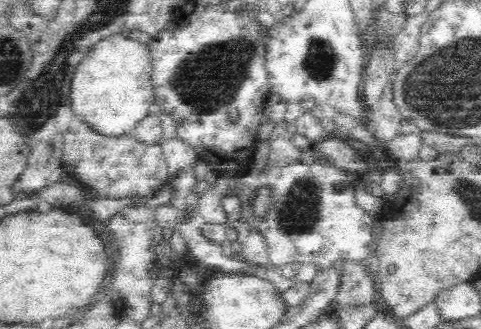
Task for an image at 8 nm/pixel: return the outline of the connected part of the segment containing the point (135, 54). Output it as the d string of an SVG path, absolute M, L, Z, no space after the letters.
M115 33L100 40L87 58L77 66L70 82L69 106L75 117L79 117L95 132L106 137L122 137L133 134L137 126L147 115L153 105L154 88L152 87L152 58L148 46L137 39L131 39L124 33Z

